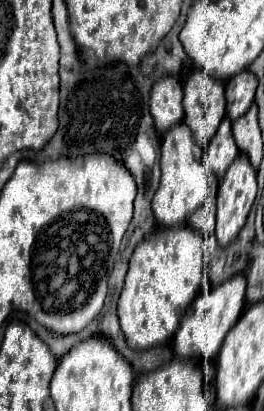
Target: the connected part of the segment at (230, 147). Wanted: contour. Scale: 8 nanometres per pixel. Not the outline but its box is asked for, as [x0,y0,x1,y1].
[207,116,239,178]

